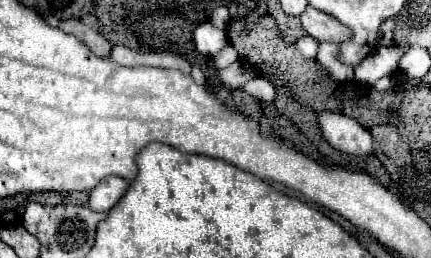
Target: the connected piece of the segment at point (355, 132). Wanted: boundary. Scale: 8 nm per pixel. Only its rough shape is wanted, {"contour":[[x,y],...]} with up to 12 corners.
{"contour":[[320,112],[320,130],[344,154],[372,152],[372,134],[344,114]]}

